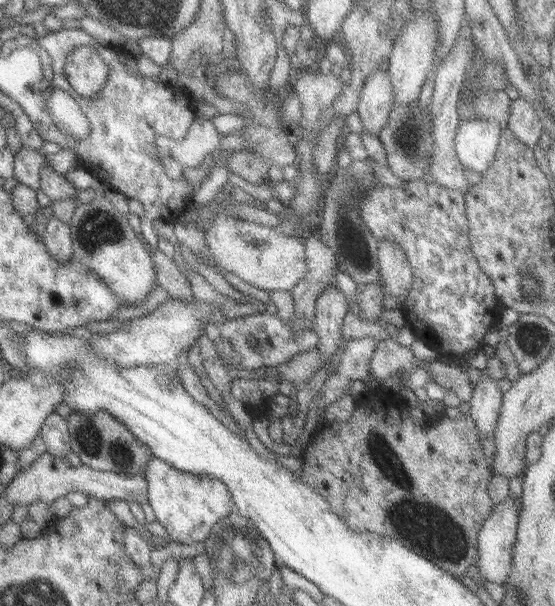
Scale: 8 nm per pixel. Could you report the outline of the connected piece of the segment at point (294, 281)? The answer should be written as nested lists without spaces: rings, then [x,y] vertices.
[[[221,211],[204,232],[204,245],[213,266],[216,266],[214,270],[232,272],[261,291],[292,290],[306,276],[304,243],[300,237],[284,236],[274,227],[234,220]]]

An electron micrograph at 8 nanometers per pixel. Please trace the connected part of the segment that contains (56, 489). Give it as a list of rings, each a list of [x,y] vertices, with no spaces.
[[[47,453],[16,474],[5,486],[2,497],[9,500],[14,507],[19,504],[29,506],[34,502],[44,502],[52,506],[57,498],[66,497],[68,492],[83,492],[98,500],[123,500],[126,503],[132,501],[141,506],[148,500],[147,480],[142,472],[128,476],[110,471],[97,471],[84,464],[72,467],[66,465],[63,458],[56,458]]]

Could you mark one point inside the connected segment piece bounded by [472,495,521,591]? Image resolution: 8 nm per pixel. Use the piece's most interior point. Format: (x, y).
(498, 533)

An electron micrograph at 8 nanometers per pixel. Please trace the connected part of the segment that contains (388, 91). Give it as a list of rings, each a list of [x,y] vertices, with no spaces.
[[[383,68],[375,70],[364,81],[355,110],[360,116],[363,130],[379,136],[380,131],[388,122],[394,103],[394,91],[389,72]]]

